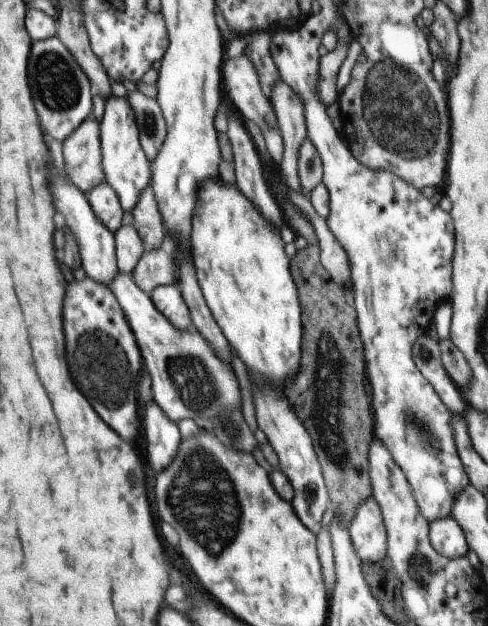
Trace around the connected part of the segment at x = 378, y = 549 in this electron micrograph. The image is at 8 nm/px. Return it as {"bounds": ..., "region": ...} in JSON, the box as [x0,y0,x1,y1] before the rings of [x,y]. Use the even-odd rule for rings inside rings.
{"bounds":[349,496,387,562],"region":[[[372,496],[357,507],[349,525],[355,552],[362,562],[377,562],[387,556],[386,526],[379,503]]]}

